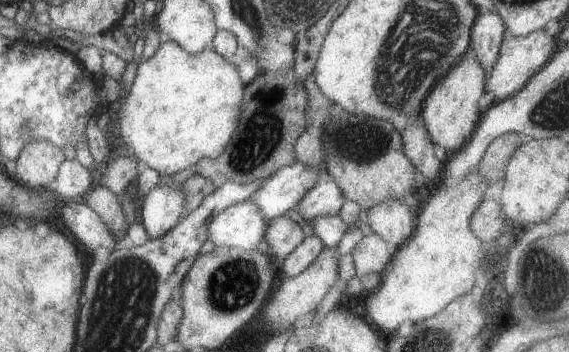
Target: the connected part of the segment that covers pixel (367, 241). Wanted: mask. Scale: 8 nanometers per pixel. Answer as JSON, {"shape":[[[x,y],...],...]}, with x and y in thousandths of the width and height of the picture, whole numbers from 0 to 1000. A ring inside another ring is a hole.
{"shape":[[[647,665],[626,693],[619,716],[626,784],[636,787],[654,773],[671,778],[685,750],[692,710],[664,665]]]}

